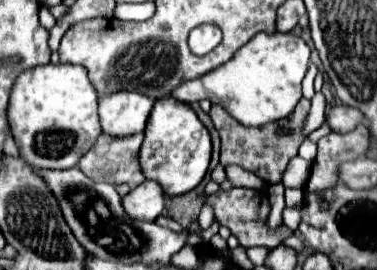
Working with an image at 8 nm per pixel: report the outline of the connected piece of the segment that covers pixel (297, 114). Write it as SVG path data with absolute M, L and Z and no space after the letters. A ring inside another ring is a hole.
M303 98L287 118L269 122L261 128L247 128L241 122L237 122L233 116L229 116L221 106L213 106L209 116L221 136L221 164L223 166L237 164L237 166L257 174L259 178L263 178L267 184L277 184L281 180L289 160L293 156L297 156L297 150L299 150L301 142L305 140L303 124L309 114L309 108L311 108L311 102L307 98Z

